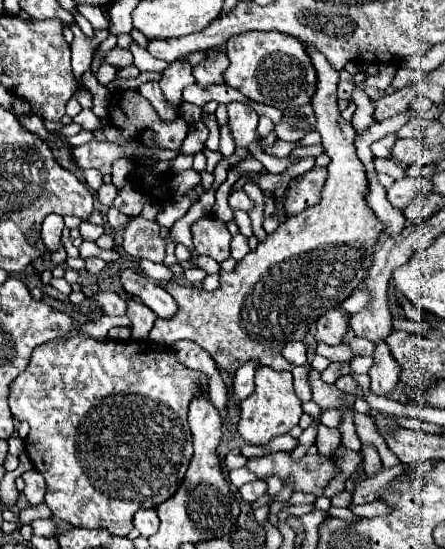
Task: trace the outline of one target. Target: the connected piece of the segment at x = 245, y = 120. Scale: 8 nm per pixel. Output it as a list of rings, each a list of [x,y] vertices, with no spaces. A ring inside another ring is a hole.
[[[234,101],[228,105],[228,125],[232,129],[236,147],[248,147],[248,143],[256,139],[258,115],[250,105]]]

